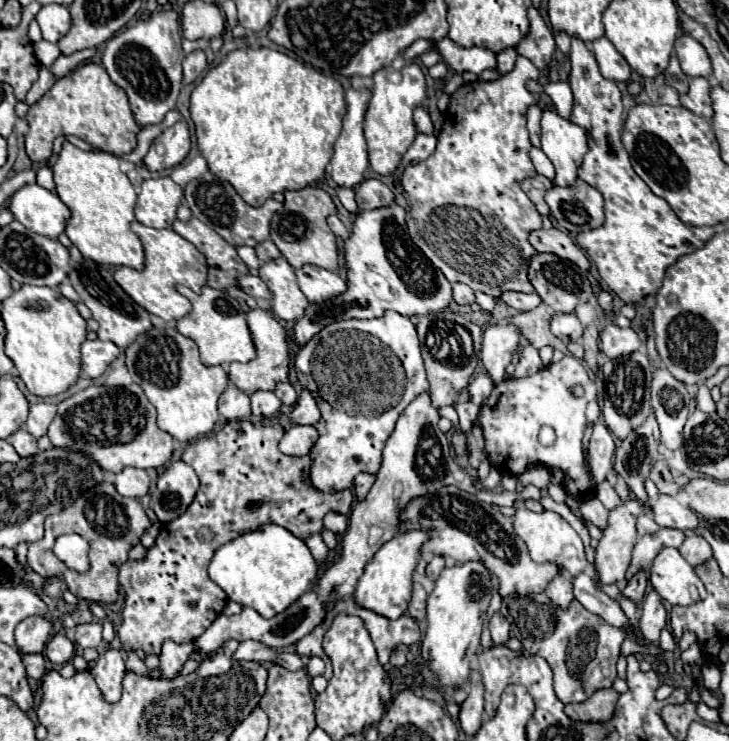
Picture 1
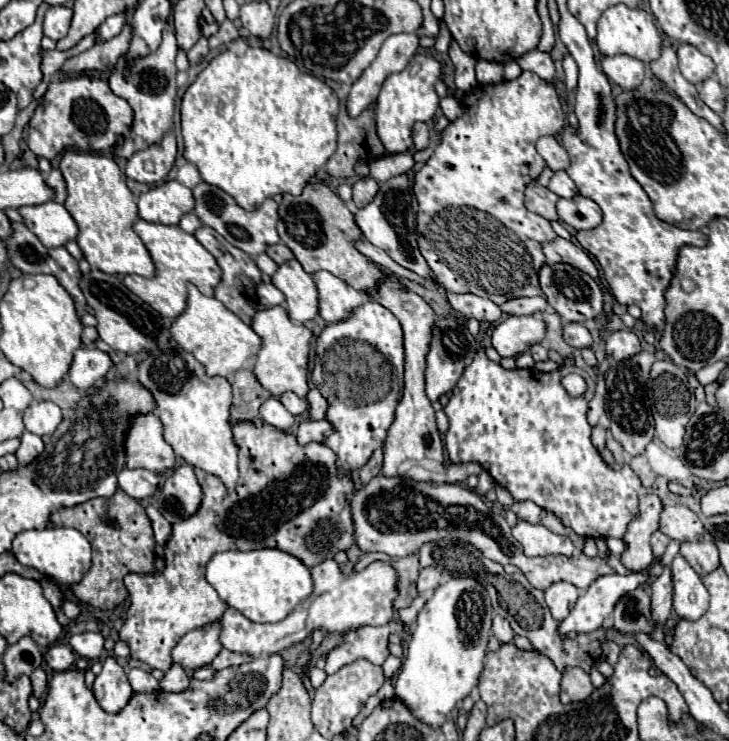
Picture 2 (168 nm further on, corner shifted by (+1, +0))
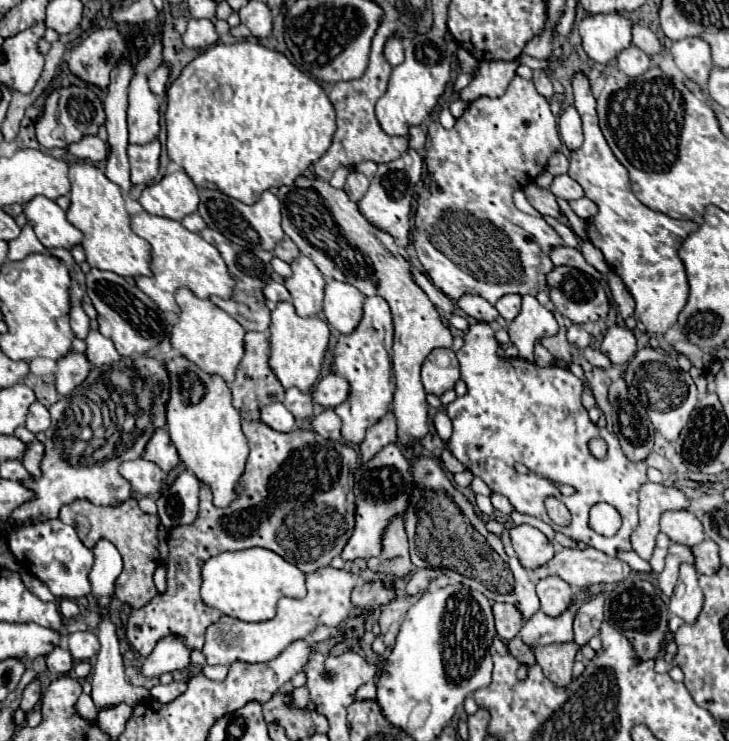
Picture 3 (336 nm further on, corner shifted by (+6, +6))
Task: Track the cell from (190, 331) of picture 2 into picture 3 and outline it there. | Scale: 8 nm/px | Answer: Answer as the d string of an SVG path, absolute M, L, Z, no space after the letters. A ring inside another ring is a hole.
M181 287L175 293L175 299L181 313L179 313L179 321L171 329L171 345L189 361L193 361L197 367L201 367L205 373L221 375L227 383L231 383L235 379L235 369L245 351L243 325L239 325L239 321L235 321L217 305L213 305L209 299L199 299L195 293L191 293L191 289Z

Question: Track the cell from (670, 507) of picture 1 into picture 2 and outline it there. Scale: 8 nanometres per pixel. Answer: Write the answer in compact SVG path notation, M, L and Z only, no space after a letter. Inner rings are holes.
M666 505L660 515L660 531L678 541L702 541L704 525L700 517L684 505Z

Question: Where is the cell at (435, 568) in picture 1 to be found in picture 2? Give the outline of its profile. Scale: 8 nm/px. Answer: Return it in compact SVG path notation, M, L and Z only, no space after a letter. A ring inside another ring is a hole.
M426 567L420 571L416 587L418 587L418 591L434 591L440 583L442 583L442 573L434 567Z

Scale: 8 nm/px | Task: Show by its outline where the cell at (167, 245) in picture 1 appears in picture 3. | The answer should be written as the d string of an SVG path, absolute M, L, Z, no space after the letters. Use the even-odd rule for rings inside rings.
M137 213L131 219L131 229L143 237L151 245L151 277L137 277L135 283L139 289L151 297L161 311L179 313L175 303L175 291L179 287L189 287L197 297L223 297L229 299L233 291L233 279L227 273L227 267L219 255L219 251L209 245L199 233L187 231L179 221L157 217L151 213Z

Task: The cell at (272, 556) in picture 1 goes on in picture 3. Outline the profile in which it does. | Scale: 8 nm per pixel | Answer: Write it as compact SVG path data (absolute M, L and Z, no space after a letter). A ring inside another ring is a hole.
M253 547L243 551L227 551L205 561L201 569L201 599L219 609L223 615L241 621L267 621L275 617L275 607L281 597L305 597L305 573L285 561L281 555Z

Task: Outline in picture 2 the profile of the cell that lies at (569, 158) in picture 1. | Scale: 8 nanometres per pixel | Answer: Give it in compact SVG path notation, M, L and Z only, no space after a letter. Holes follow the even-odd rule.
M556 171L550 185L548 185L548 189L552 193L556 193L558 197L566 197L566 199L570 199L570 197L574 197L578 193L574 181L568 177L566 171Z

